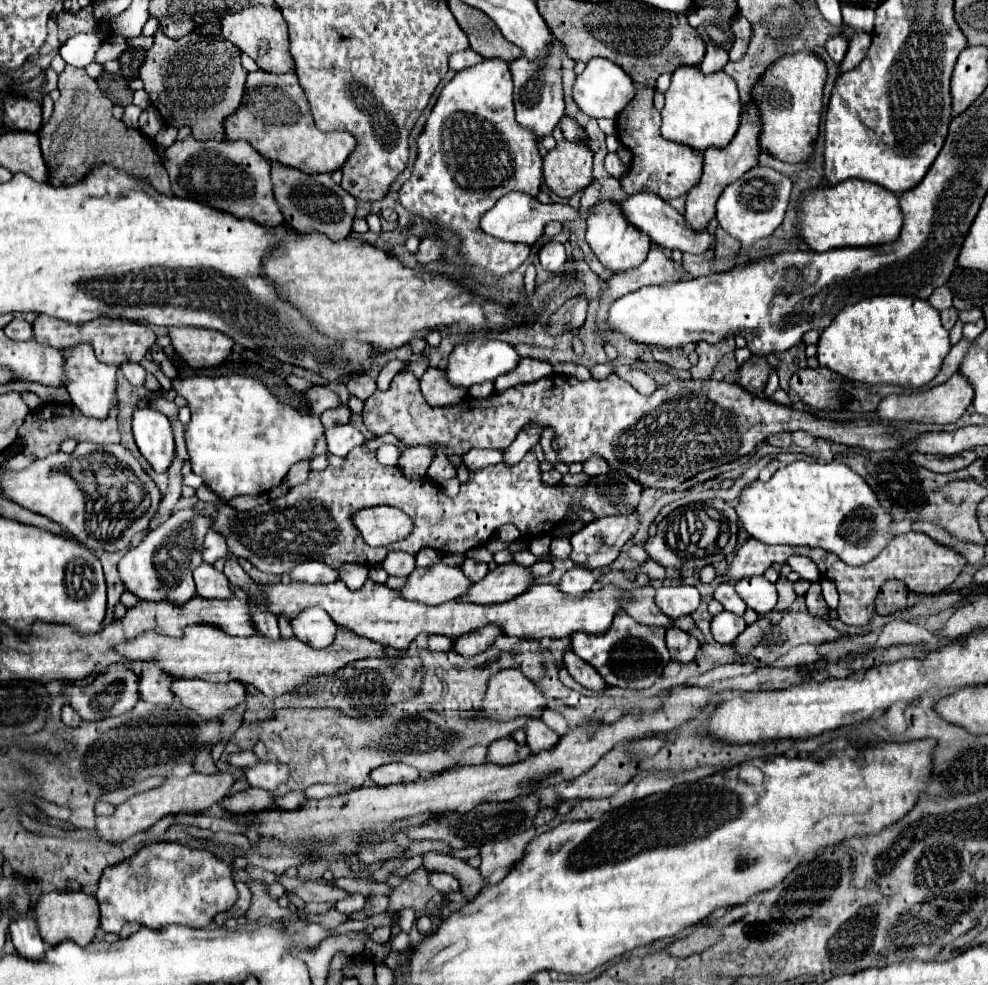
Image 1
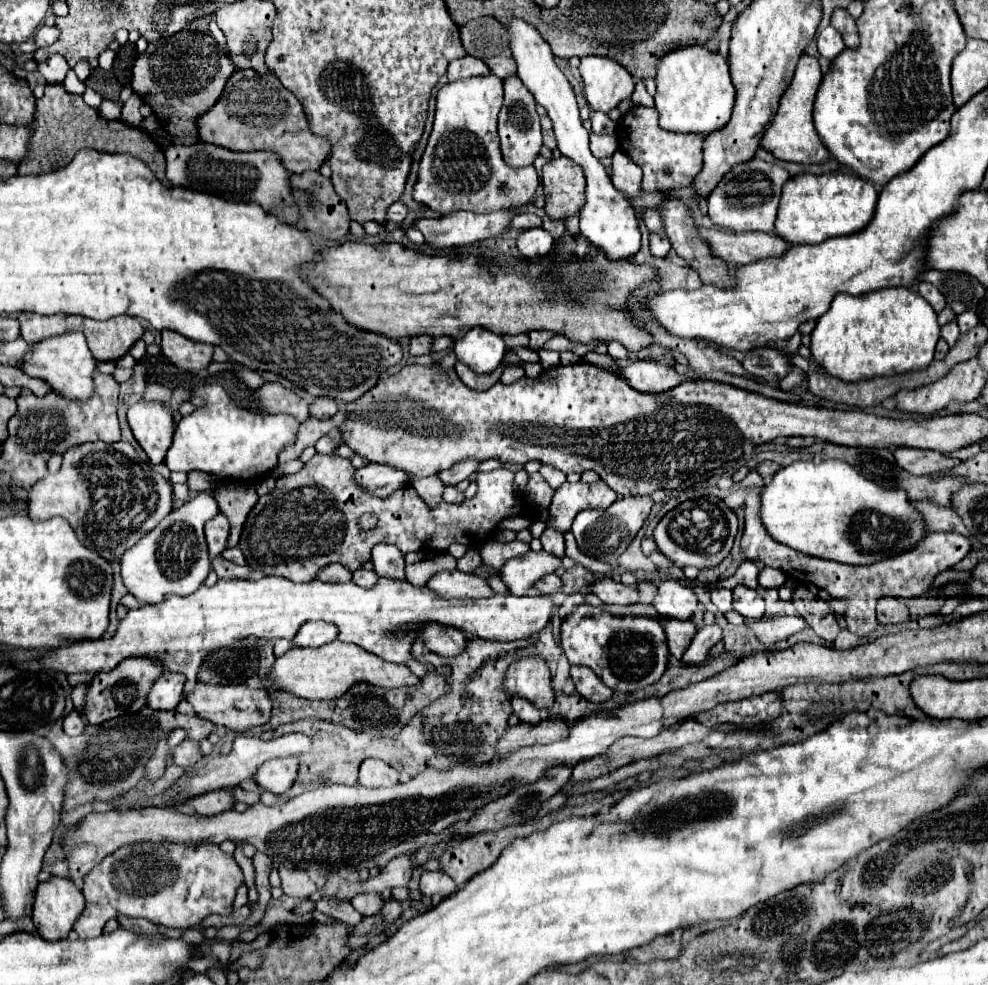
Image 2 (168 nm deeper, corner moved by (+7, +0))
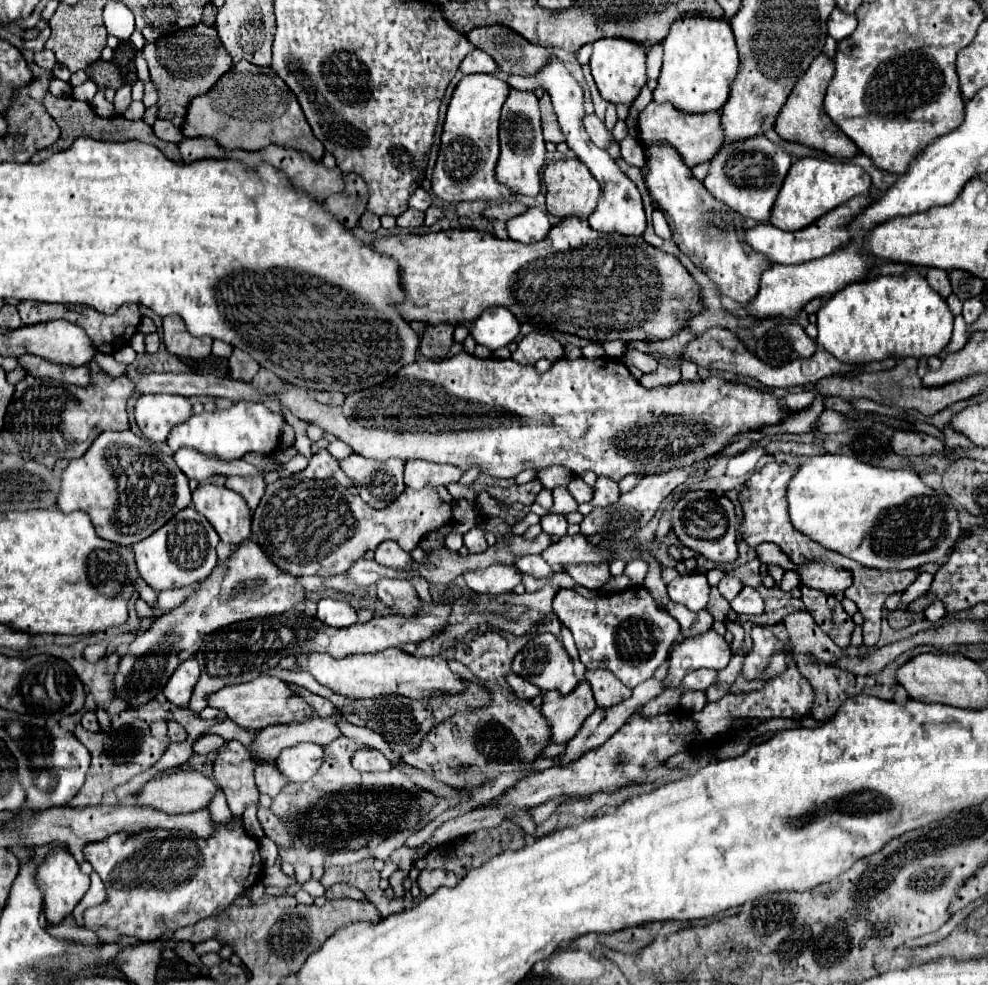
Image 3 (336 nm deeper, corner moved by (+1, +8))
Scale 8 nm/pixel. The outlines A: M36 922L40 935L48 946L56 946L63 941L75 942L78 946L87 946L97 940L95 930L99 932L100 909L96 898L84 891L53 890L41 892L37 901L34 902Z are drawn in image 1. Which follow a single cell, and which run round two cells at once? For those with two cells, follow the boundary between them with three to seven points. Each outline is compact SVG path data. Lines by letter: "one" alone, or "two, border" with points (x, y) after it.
A: one

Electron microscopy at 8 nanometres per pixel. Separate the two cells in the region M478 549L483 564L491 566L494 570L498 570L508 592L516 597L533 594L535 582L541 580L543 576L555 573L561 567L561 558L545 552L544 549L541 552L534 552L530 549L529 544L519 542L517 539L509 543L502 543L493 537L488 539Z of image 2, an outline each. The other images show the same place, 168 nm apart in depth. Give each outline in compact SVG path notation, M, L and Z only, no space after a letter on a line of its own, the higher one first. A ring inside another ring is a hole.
M494 537L488 539L478 549L483 564L498 571L500 571L500 567L503 566L506 560L527 554L531 550L529 544L519 542L517 539L509 543L502 543L498 542Z
M544 549L541 552L530 550L527 554L506 560L499 572L508 592L516 597L524 597L533 594L535 582L555 573L560 567L561 558Z

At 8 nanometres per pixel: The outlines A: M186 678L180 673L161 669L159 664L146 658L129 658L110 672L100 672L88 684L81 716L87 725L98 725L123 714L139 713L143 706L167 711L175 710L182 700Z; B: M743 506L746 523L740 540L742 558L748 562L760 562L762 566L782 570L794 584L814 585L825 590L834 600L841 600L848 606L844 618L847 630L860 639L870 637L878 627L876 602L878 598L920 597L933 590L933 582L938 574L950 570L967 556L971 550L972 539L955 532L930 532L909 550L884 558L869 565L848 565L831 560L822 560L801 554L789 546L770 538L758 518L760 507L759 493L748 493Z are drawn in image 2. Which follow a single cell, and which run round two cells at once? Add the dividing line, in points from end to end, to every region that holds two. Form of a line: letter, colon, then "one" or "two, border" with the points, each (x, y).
A: two, border (163, 670), (148, 688), (146, 694), (147, 704)
B: one

